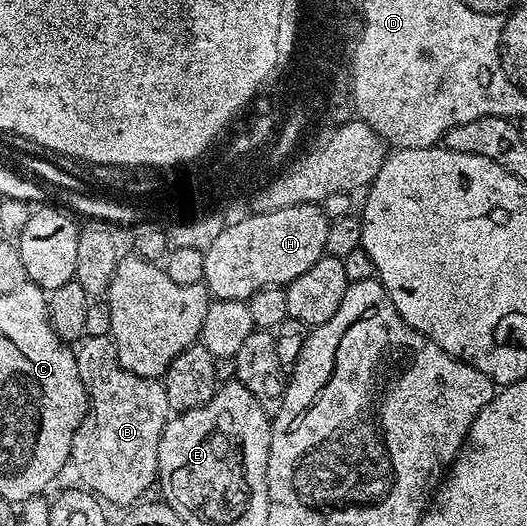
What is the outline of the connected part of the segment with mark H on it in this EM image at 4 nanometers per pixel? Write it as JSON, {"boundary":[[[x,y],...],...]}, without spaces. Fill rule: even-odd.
{"boundary":[[[318,204],[287,206],[284,210],[269,211],[241,219],[232,226],[225,225],[221,235],[204,252],[203,281],[208,294],[221,301],[246,301],[259,289],[286,287],[297,275],[305,275],[313,263],[320,261],[327,252],[326,236],[329,235],[327,216]]]}

